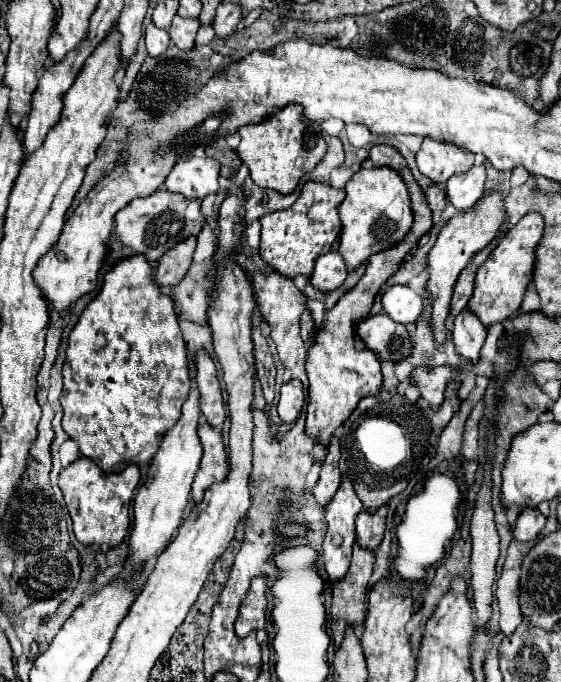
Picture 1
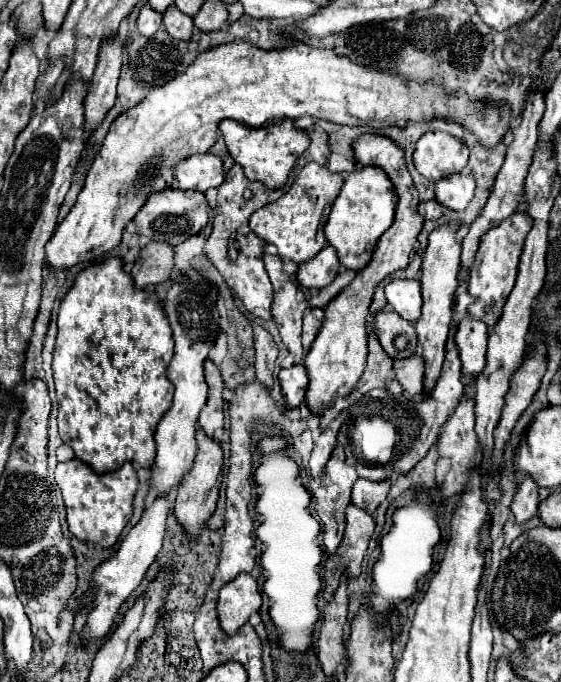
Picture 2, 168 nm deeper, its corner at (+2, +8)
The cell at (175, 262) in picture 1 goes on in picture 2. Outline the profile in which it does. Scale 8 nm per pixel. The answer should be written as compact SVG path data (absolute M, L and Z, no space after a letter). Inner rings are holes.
M149 242L147 246L141 248L131 268L131 278L137 288L145 288L147 284L167 282L171 268L173 268L173 246Z

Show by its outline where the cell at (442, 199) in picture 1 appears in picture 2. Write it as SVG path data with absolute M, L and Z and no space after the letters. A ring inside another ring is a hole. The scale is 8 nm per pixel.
M429 200L429 202L421 202L417 212L419 212L425 220L437 220L437 218L441 218L443 208L441 208L435 200Z

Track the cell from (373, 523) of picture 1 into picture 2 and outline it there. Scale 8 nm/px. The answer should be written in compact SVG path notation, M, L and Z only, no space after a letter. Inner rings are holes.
M357 478L357 482L353 484L351 502L373 514L375 508L385 500L389 486L391 486L389 480L371 482L371 480L365 480L365 478Z

